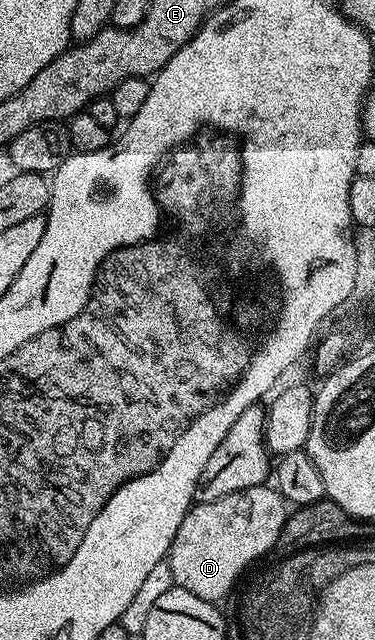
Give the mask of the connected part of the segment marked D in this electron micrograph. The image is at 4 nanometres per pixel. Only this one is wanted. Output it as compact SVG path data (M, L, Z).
M261 485L242 489L238 493L230 493L218 501L196 503L188 508L182 525L178 525L178 533L174 533L172 547L168 550L166 562L170 565L173 584L190 593L194 597L202 597L209 601L220 601L220 598L236 583L236 578L255 561L259 555L275 548L280 541L280 534L290 514L280 492L272 485Z

